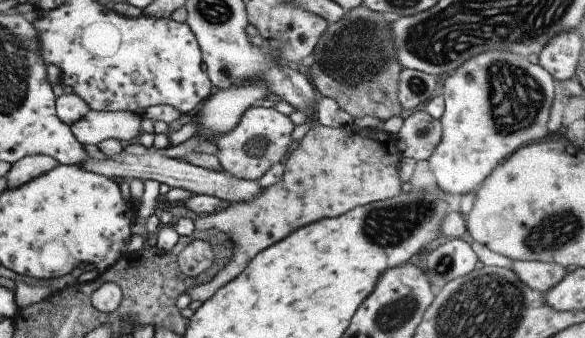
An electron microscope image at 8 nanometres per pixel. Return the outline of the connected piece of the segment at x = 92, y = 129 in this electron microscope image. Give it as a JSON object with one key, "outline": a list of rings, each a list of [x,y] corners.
{"outline":[[[89,109],[69,128],[82,145],[97,145],[108,138],[130,141],[141,132],[141,118],[140,114],[128,111],[97,112]]]}

